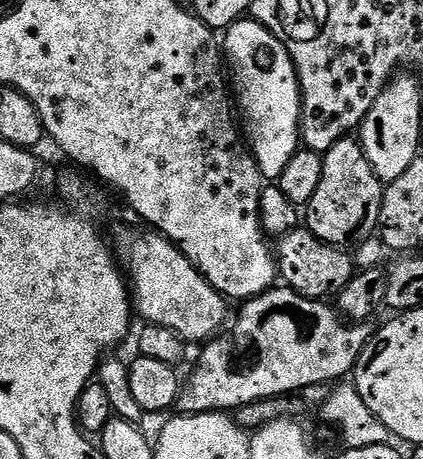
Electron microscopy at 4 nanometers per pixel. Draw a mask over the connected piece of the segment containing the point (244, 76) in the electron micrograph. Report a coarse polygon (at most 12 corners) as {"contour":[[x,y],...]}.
{"contour":[[256,20],[226,29],[235,103],[265,181],[302,144],[300,83]]}

